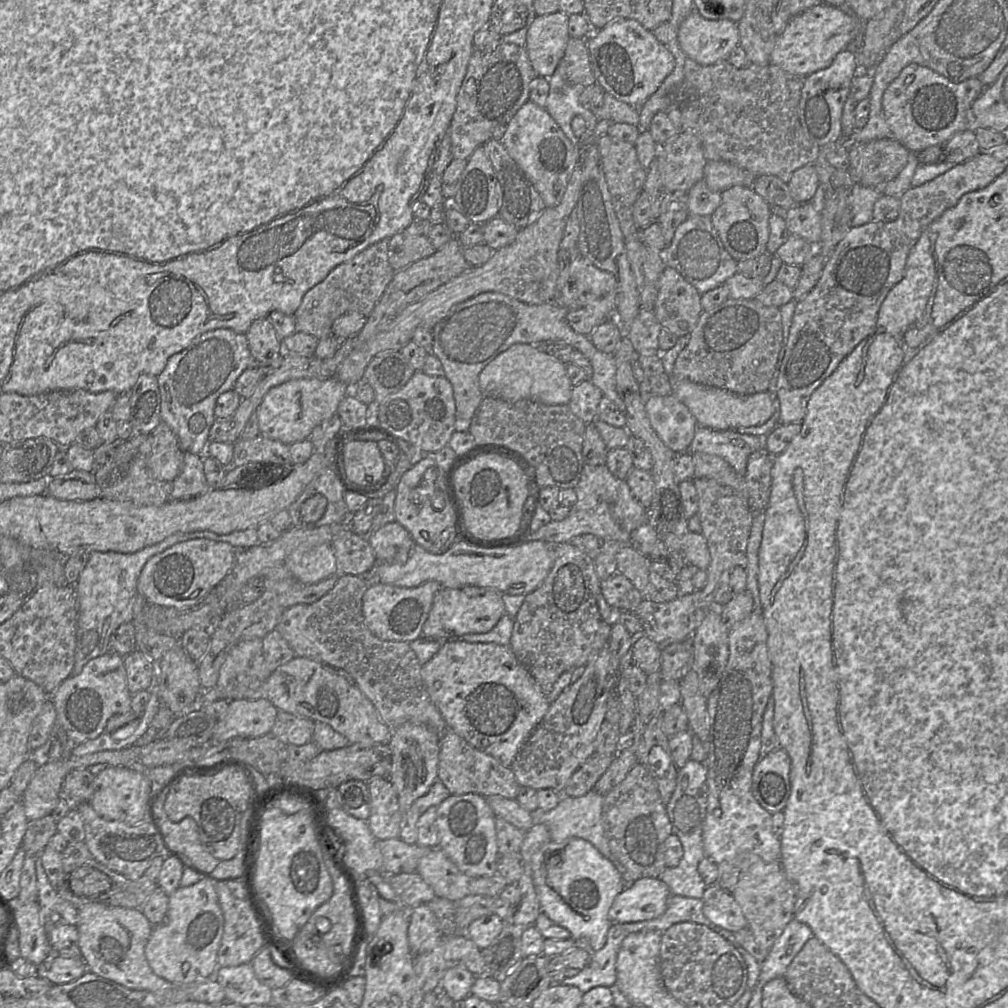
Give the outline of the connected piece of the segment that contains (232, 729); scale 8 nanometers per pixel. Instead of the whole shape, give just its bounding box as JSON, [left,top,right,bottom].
[212,699,278,740]

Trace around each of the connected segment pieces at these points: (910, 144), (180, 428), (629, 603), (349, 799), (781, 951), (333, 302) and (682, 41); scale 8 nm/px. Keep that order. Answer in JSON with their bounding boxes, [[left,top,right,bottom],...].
[[882,64,984,153],[158,328,252,500],[600,573,644,611],[339,780,370,819],[770,919,812,977],[293,239,395,339],[678,10,739,65]]

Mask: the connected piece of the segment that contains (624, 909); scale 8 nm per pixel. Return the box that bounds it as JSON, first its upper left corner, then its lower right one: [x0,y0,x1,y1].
[608,878,671,923]

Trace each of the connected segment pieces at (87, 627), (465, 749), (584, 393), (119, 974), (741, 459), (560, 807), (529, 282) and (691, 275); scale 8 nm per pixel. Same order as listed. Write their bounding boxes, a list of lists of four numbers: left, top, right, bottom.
[[70,527,258,677],[437,729,520,799],[568,379,602,424],[77,903,227,1004],[689,425,764,477],[531,789,634,881],[334,163,582,389],[663,215,738,295]]

